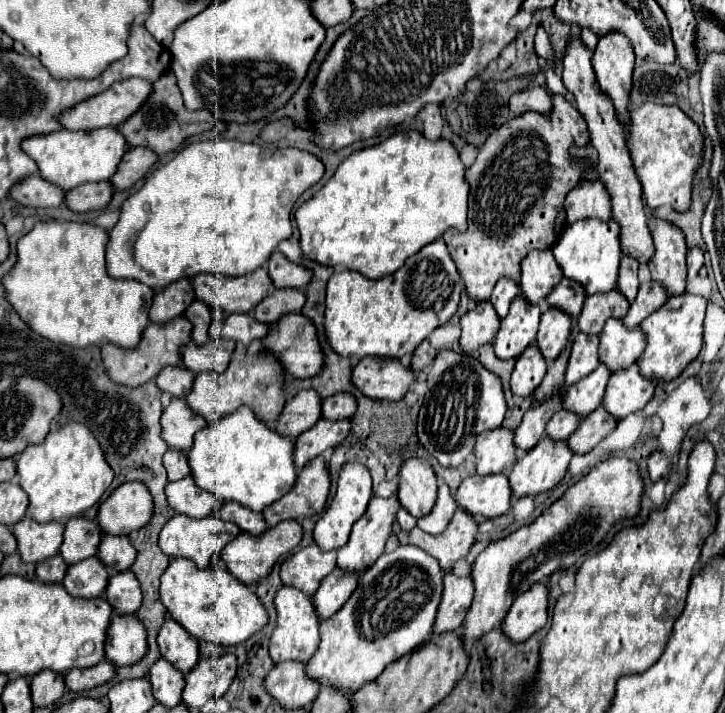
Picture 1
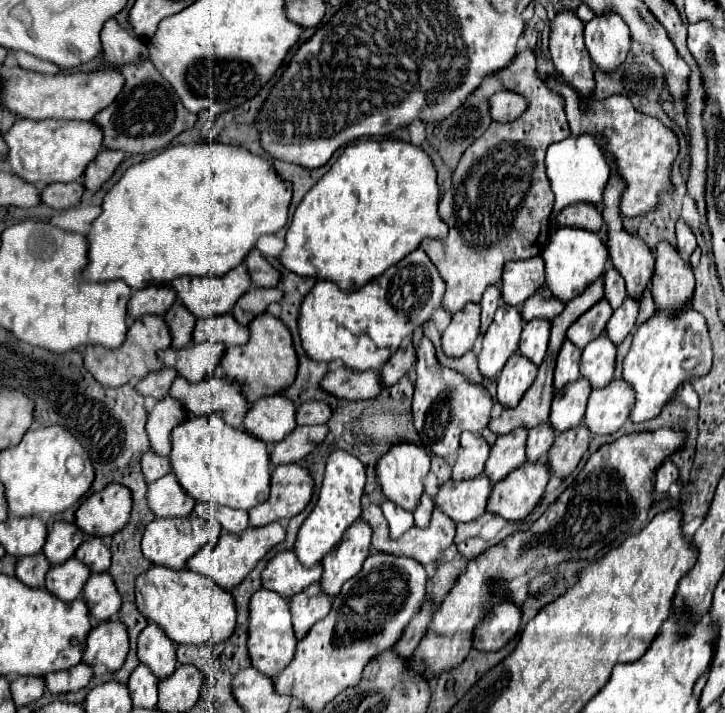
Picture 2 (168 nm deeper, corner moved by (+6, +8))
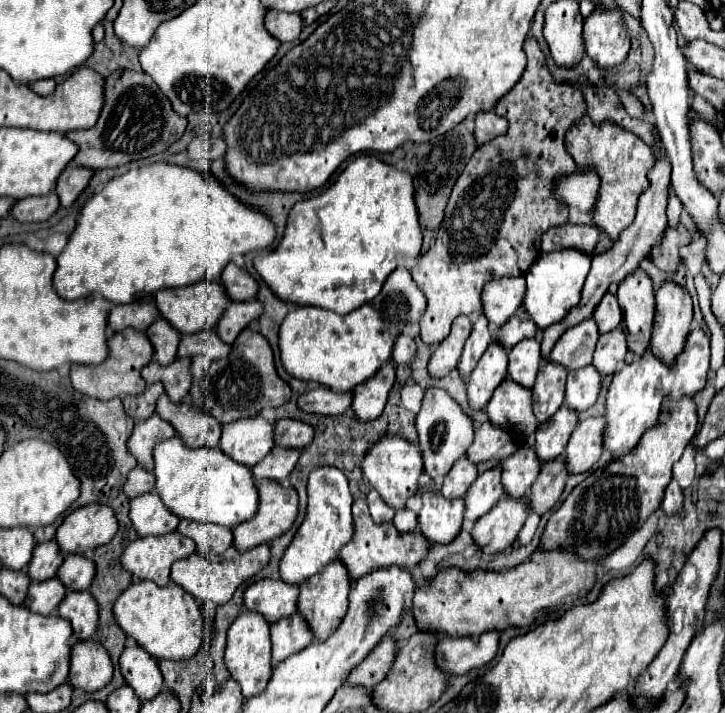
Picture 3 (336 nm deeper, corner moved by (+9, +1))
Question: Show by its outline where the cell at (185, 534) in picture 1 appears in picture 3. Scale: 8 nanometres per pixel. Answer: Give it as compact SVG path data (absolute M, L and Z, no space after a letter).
M171 532L167 536L137 538L121 554L121 568L139 580L151 580L157 586L169 584L169 566L195 552L191 538Z

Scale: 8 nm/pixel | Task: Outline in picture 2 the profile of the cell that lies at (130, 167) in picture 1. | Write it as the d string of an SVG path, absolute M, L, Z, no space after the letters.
M102 149L96 159L86 167L84 175L84 187L90 193L96 193L116 171L116 167L124 161L126 153L124 151L112 151L112 149Z

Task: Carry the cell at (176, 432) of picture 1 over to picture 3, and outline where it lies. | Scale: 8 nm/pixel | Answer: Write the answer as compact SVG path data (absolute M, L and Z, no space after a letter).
M153 414L151 418L141 422L133 430L133 434L127 440L127 448L137 458L141 468L153 472L153 446L171 436L175 436L173 426L169 426L169 422L165 422L163 418L157 418Z

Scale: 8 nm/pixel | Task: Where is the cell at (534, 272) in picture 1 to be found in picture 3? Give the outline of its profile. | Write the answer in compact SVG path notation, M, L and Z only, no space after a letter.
M495 278L485 284L481 302L483 302L483 314L489 320L491 326L505 324L519 308L521 308L521 294L525 292L525 278Z

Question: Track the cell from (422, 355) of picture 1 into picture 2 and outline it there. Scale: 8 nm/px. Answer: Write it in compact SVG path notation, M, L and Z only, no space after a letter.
M408 341L404 343L404 347L400 347L400 351L396 351L396 355L392 355L392 359L388 359L388 363L382 367L380 375L382 375L382 383L384 387L398 383L400 377L406 375L406 371L416 363L416 349L414 345Z

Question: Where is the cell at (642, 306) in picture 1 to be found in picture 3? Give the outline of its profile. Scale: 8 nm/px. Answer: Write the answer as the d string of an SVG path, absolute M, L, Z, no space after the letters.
M621 328L603 334L597 342L595 354L593 354L593 366L601 376L609 376L617 372L617 364L625 360L627 354L627 342Z

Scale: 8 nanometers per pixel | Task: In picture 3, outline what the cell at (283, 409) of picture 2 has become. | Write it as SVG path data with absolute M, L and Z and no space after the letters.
M241 418L223 426L219 450L239 464L255 466L273 448L273 424L257 418Z

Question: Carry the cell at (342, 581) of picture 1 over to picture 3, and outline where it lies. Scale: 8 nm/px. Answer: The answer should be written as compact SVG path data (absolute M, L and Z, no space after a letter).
M297 614L289 618L281 618L281 622L275 622L271 626L271 654L273 654L273 668L289 658L291 654L301 652L307 648L313 640L309 638L309 630L305 630L305 622L297 618Z

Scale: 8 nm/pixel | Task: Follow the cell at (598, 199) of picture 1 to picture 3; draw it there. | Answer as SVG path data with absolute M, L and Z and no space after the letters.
M567 222L567 226L559 226L543 234L541 250L551 252L551 250L563 250L563 248L575 248L591 256L597 240L599 240L599 230L595 226Z

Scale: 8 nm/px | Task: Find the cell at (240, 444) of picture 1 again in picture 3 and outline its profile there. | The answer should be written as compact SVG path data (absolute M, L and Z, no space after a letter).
M169 438L153 448L155 462L155 492L169 512L177 518L193 522L209 522L227 528L253 518L257 512L257 488L251 476L251 468L237 466L231 458L225 458L221 450L197 448L189 450L181 446L181 438Z

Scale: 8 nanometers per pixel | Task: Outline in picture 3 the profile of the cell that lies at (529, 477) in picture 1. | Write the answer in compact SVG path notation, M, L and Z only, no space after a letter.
M501 498L485 518L479 518L471 530L471 538L479 550L493 556L513 546L525 518L529 514L527 498Z

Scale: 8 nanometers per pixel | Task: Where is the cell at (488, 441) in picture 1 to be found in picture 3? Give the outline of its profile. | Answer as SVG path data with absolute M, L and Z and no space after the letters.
M463 456L463 458L459 458L459 460L453 464L453 468L449 470L449 474L445 476L441 494L443 494L447 500L461 498L461 496L465 496L465 492L469 490L469 486L473 484L475 478L477 478L477 466L473 466L473 462L469 462L469 460Z

